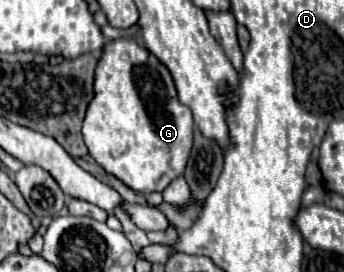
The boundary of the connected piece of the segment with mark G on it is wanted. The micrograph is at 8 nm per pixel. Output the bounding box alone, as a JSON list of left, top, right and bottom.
[82,38,192,194]

